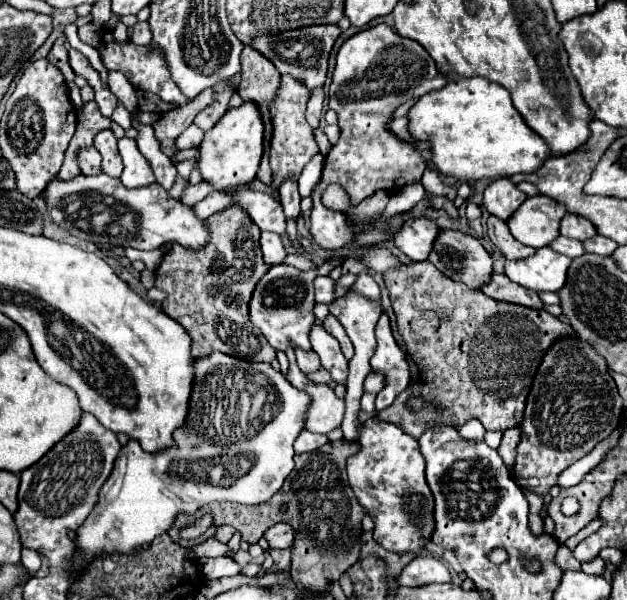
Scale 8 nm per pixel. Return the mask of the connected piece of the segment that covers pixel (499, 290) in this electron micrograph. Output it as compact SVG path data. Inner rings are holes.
M491 274L487 284L481 284L481 292L491 296L493 300L501 302L511 302L511 304L521 304L527 308L543 308L543 302L539 300L537 292L527 290L511 280L507 280L505 274Z

